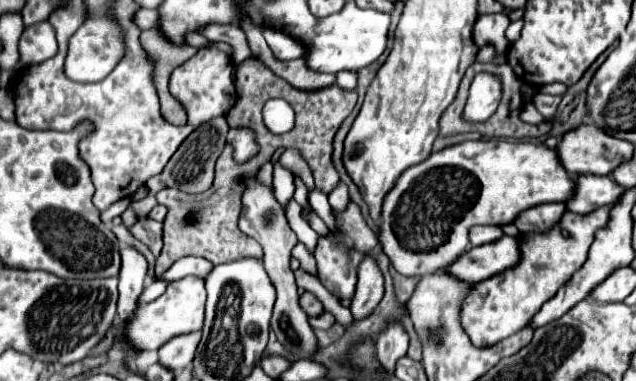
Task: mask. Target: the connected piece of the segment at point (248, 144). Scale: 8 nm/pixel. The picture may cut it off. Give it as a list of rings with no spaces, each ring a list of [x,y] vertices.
[[[236,129],[236,131],[230,131],[230,139],[228,139],[234,147],[234,159],[238,163],[244,163],[248,161],[252,155],[256,155],[258,151],[258,145],[254,141],[254,135],[252,131],[248,129]]]

